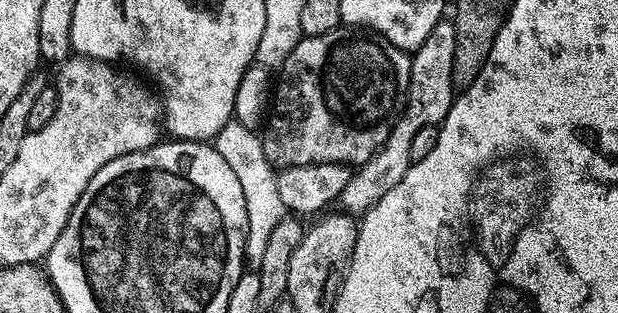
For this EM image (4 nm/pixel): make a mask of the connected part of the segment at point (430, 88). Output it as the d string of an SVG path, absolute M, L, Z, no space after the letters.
M444 18L437 22L437 26L433 26L429 38L425 38L425 42L421 42L421 46L415 49L411 56L411 81L407 92L407 106L403 109L402 116L381 147L364 164L358 165L352 171L349 186L345 186L345 190L339 195L338 203L348 213L362 214L368 208L372 208L382 196L389 194L389 190L393 190L393 186L397 186L397 182L401 182L401 178L405 178L405 174L411 168L413 137L417 130L438 126L449 114L451 103L455 101L457 95L457 85L453 78L456 46L455 25L450 19Z

